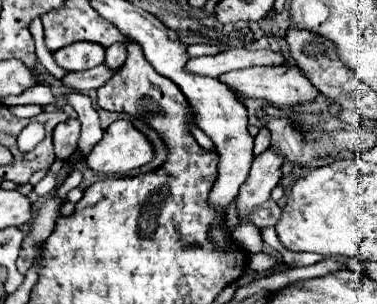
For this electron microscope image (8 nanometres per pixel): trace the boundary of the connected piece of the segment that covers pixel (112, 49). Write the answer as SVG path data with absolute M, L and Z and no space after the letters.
M115 44L115 46L109 46L107 52L105 52L105 66L111 70L111 72L119 72L121 66L125 64L125 46L123 44Z

